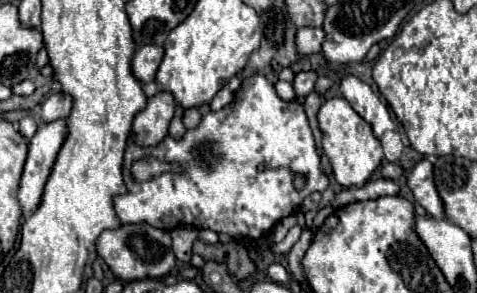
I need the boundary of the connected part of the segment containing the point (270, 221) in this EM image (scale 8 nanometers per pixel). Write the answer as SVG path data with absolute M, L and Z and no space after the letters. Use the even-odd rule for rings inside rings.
M253 75L243 81L241 85L241 95L237 99L221 109L221 111L209 111L199 127L185 131L183 139L173 139L165 137L157 147L137 147L131 139L127 143L125 151L125 163L123 163L123 177L127 185L127 195L121 195L115 199L115 211L121 223L125 225L137 225L137 223L147 223L157 229L171 231L181 225L189 225L195 229L213 229L217 233L229 233L233 239L239 241L255 241L261 235L267 235L273 231L273 227L299 211L301 201L313 193L319 191L323 193L327 187L327 175L321 171L319 165L319 155L315 151L315 141L313 133L307 121L307 115L303 111L303 105L297 103L295 99L285 103L277 97L275 87L271 81L267 81L263 75ZM155 157L163 163L181 163L185 165L183 175L173 175L173 173L161 173L155 179L149 181L135 181L131 175L131 167L135 161ZM293 175L303 175L305 177L305 187L295 189L293 185Z

